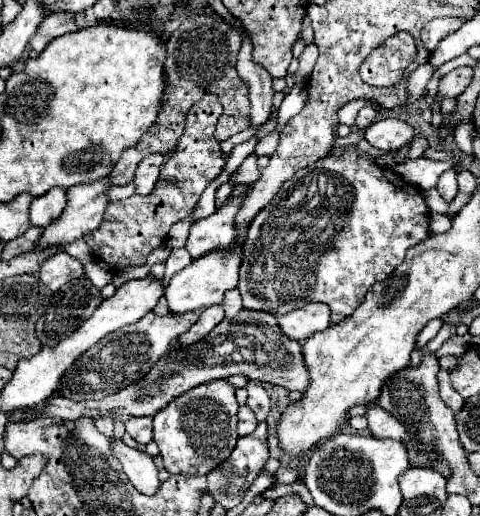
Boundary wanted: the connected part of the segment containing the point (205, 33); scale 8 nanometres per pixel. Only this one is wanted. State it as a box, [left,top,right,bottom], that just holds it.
[110,16,250,186]

